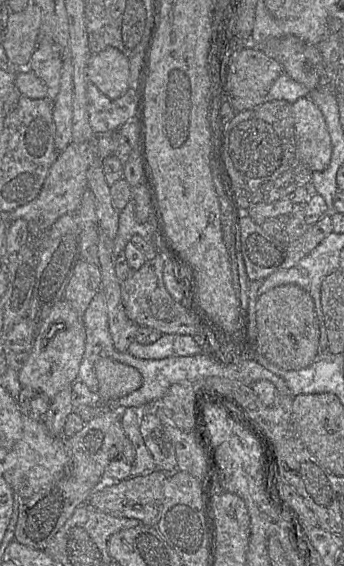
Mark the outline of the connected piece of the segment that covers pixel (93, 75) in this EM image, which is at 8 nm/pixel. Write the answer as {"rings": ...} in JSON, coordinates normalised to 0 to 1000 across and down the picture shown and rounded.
{"rings":[[[314,83],[265,97],[253,134],[259,145],[311,173],[346,175],[375,157],[375,104],[343,87]]]}

